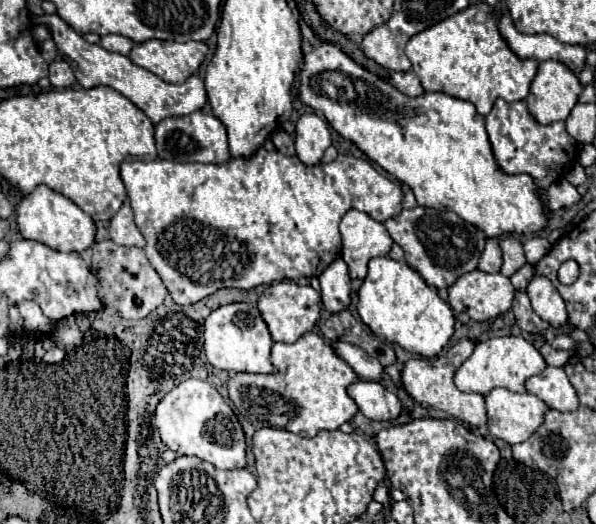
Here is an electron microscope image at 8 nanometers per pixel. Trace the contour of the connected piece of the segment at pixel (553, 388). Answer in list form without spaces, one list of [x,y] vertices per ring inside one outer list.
[[[548,366],[542,374],[526,382],[526,390],[546,402],[548,408],[558,412],[574,412],[578,408],[578,394],[570,384],[564,368]]]

